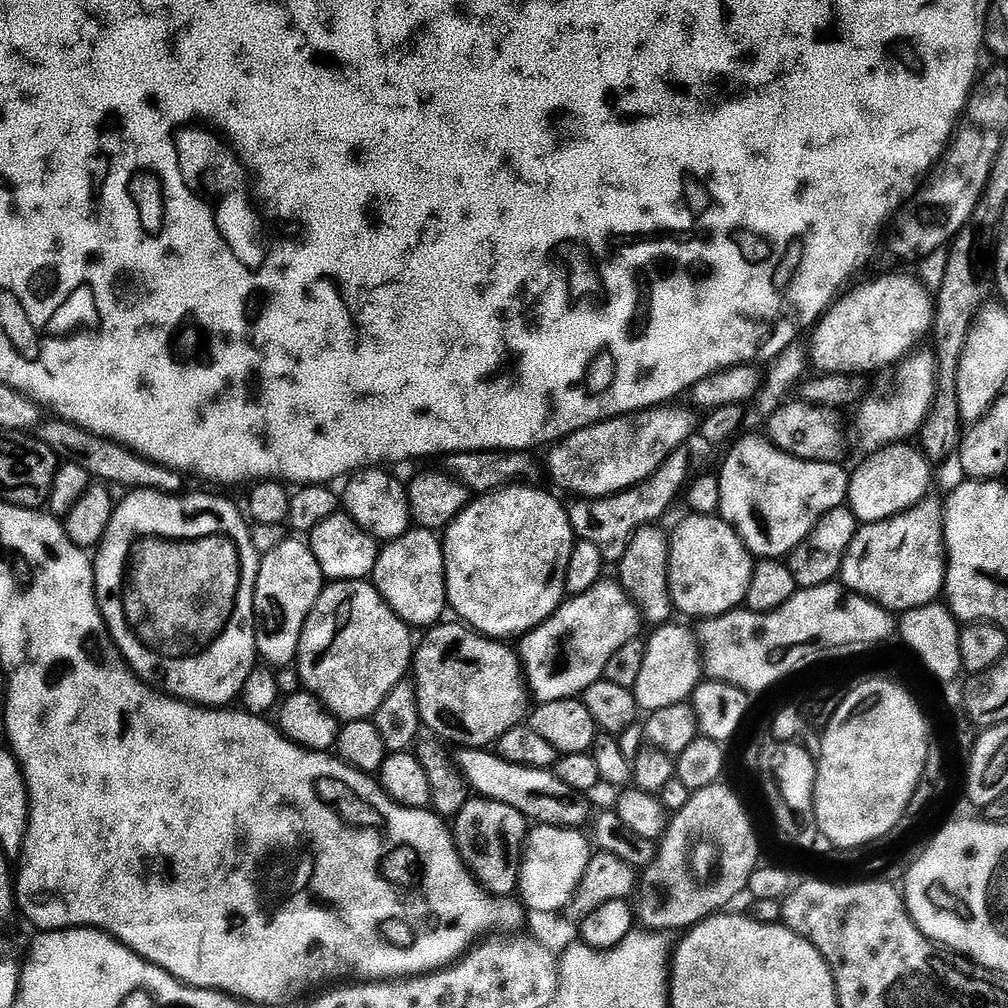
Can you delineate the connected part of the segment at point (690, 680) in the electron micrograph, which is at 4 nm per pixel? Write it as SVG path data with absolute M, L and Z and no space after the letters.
M676 622L665 623L655 631L652 637L647 637L646 662L638 673L634 689L638 706L648 714L687 701L702 680L702 660L693 633L691 636L686 629L679 628Z

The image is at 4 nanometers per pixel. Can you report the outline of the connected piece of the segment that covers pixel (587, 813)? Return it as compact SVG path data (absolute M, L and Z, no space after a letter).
M464 750L458 756L458 763L464 771L471 791L487 800L498 799L496 792L504 792L506 806L514 806L536 826L583 829L584 823L591 821L592 804L585 793L566 786L553 771L546 768L527 768L514 766L492 750Z

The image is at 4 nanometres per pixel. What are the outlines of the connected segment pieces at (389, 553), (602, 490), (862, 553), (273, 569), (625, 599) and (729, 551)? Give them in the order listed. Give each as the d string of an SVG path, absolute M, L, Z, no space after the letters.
M419 526L403 532L397 540L389 540L380 548L376 565L370 577L371 584L378 590L378 594L398 614L398 618L413 629L427 630L439 623L440 616L449 607L448 580L444 576L444 545L441 537L435 531Z
M679 404L656 405L640 412L630 412L627 416L616 416L612 420L601 420L599 424L592 424L570 433L559 441L552 452L552 476L560 488L565 488L576 498L595 498L610 496L617 492L624 492L633 488L635 484L649 480L676 451L687 442L698 428L698 416L688 408Z
M925 498L920 503L913 505L912 508L907 508L905 512L898 513L897 516L891 516L889 520L882 522L874 522L866 524L856 529L856 537L854 542L850 542L850 550L844 559L844 567L842 569L842 583L850 592L856 592L860 596L872 600L875 604L879 604L881 608L892 614L903 614L910 611L912 608L924 607L927 604L939 601L942 593L946 588L946 545L944 542L944 509L945 505L940 504L931 498Z
M290 538L275 550L263 553L254 586L256 611L256 651L259 659L273 669L286 668L297 663L300 639L314 602L322 594L326 577L314 558L311 543Z
M601 582L582 594L565 599L556 613L527 633L522 640L524 645L519 645L518 652L522 657L522 667L531 695L541 704L579 697L591 684L602 679L606 662L610 662L611 656L626 642L641 635L640 624L642 625L641 609L633 603L629 593L619 583Z
M695 514L685 515L685 520L677 526L676 529L671 529L670 543L668 545L668 592L672 596L671 603L677 609L681 608L688 616L700 616L699 618L711 618L714 616L723 616L727 613L737 611L747 601L748 591L750 590L750 578L752 577L752 569L754 567L754 557L749 552L747 546L740 540L740 536L732 529L732 525L728 524L719 515L713 514L710 516L697 516Z

